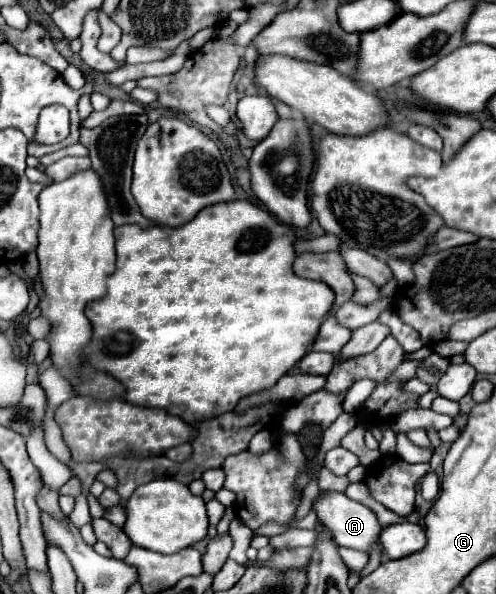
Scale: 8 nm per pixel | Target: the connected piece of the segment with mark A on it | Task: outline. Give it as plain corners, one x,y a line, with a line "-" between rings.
323,491
313,501
313,509
317,513
317,523
323,523
323,527
327,527
327,531
331,531
331,537
335,539
337,545
343,545
343,547
349,547
349,549
357,549
357,551
369,551
371,545
379,541
381,525
379,525
375,513
369,507
349,499
345,493

